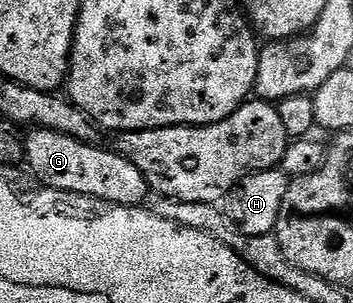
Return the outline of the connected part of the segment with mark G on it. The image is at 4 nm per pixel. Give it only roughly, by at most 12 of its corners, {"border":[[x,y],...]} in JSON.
{"border":[[63,132],[24,135],[42,187],[120,206],[151,193],[131,160]]}

